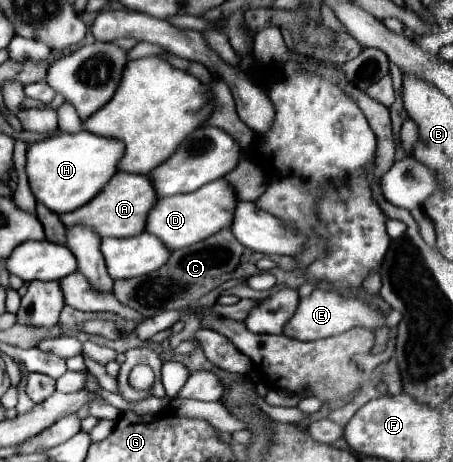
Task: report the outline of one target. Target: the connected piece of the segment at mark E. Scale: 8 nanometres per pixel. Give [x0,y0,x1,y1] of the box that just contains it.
[284,290,402,340]

